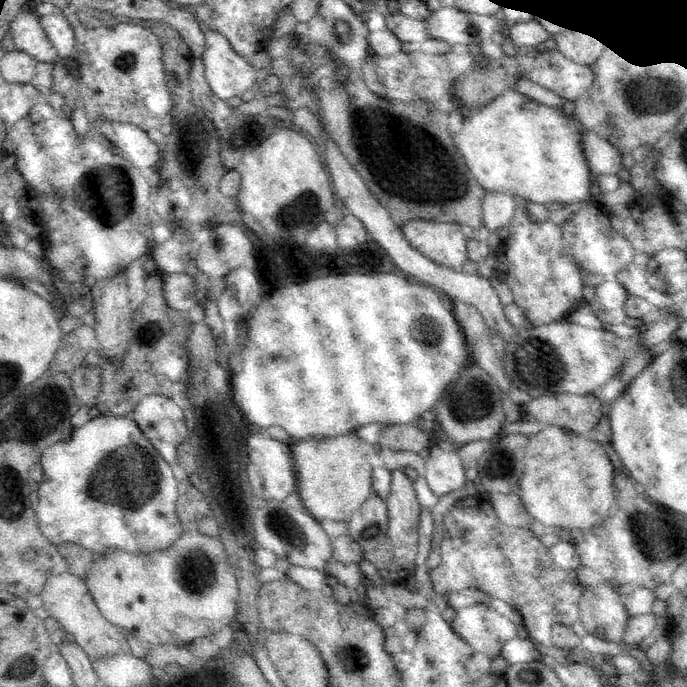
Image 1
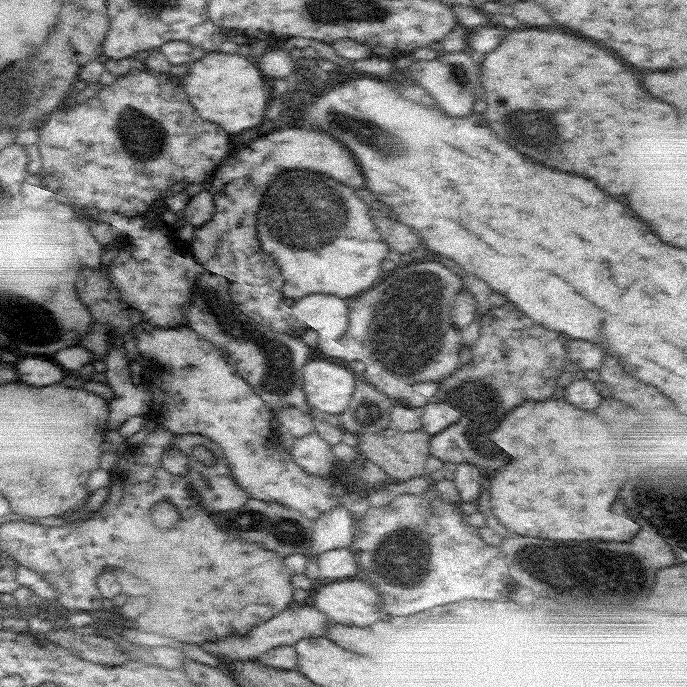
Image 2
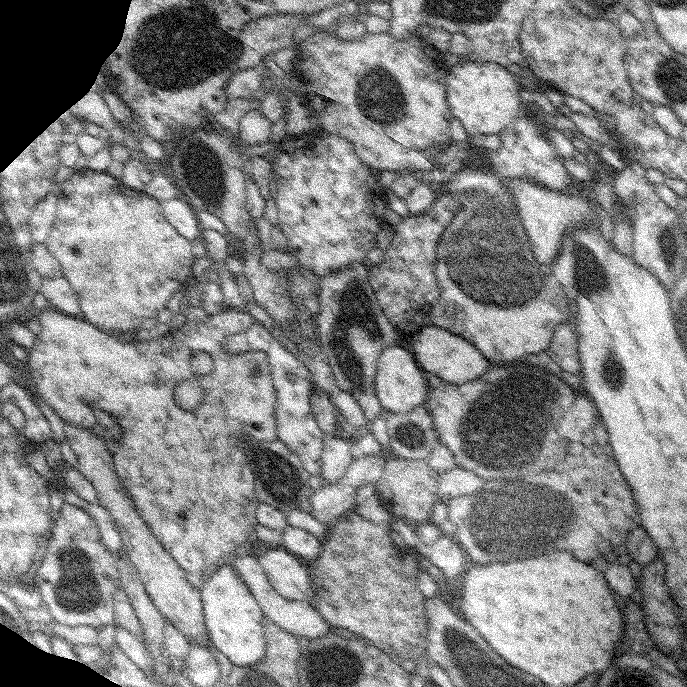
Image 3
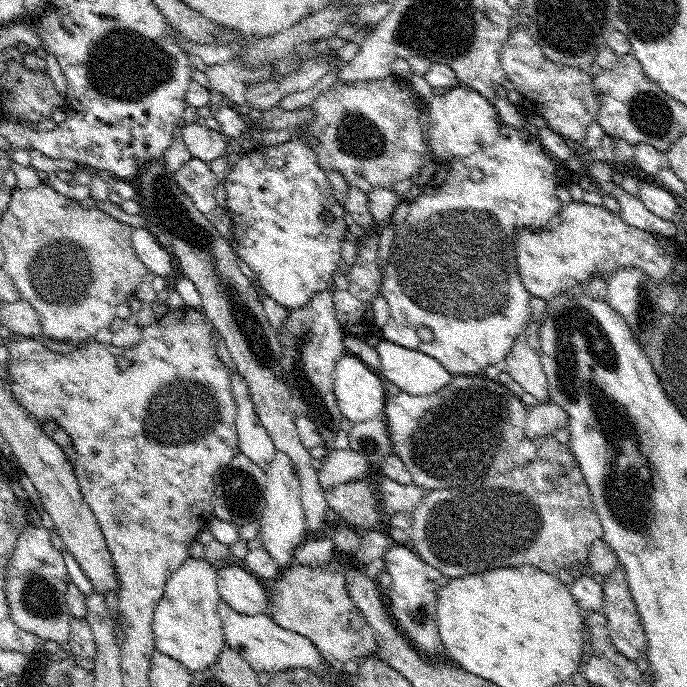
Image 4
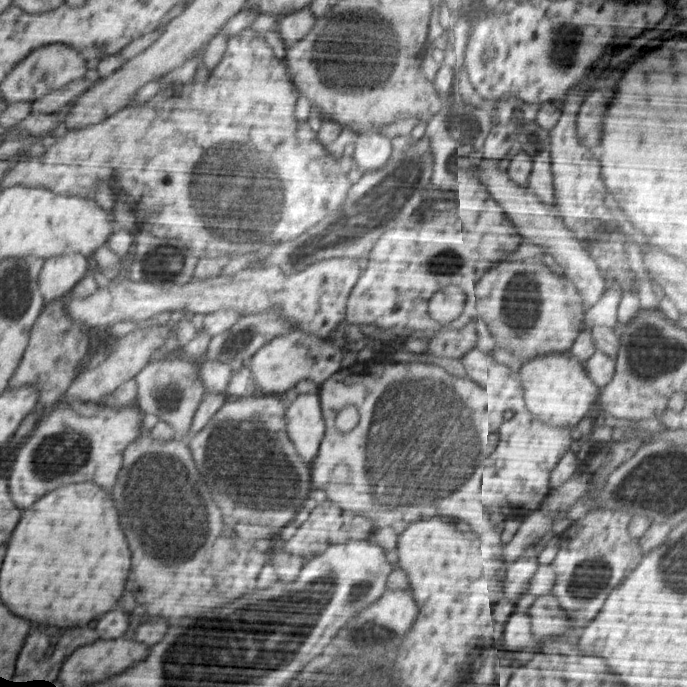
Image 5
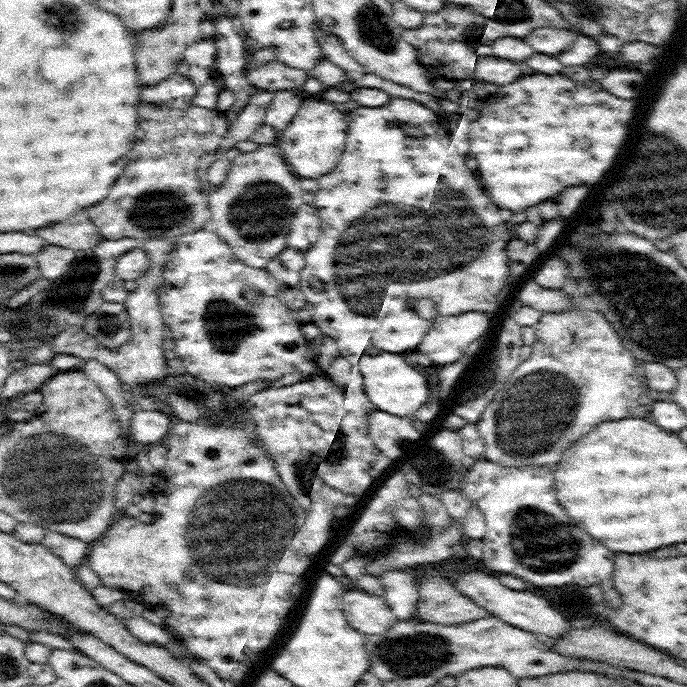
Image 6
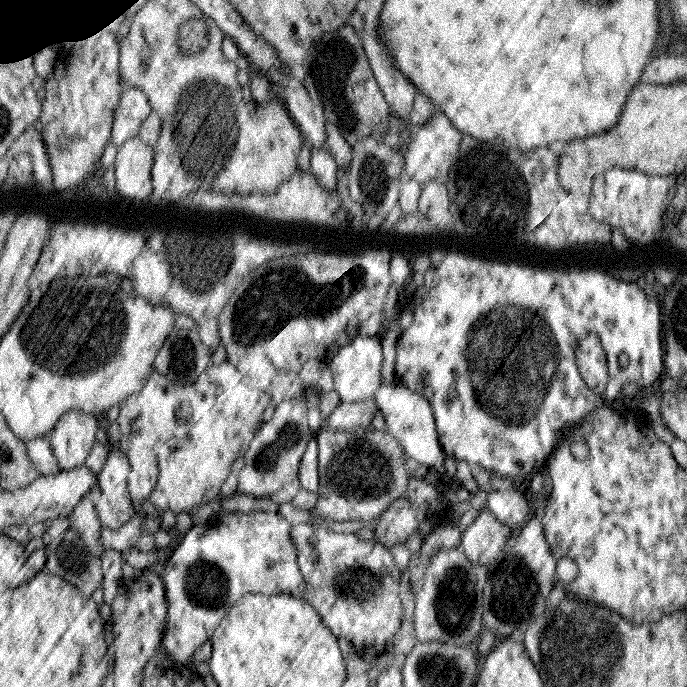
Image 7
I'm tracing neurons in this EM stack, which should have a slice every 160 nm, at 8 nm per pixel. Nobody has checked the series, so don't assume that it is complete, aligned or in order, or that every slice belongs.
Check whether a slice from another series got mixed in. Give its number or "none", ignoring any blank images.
1

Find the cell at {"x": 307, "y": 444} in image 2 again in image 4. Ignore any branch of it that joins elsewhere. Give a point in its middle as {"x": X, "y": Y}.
{"x": 282, "y": 526}

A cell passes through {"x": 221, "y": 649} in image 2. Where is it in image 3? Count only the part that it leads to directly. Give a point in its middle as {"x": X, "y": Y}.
{"x": 299, "y": 618}

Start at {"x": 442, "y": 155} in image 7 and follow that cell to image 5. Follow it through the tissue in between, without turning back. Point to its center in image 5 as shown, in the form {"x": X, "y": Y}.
{"x": 590, "y": 116}

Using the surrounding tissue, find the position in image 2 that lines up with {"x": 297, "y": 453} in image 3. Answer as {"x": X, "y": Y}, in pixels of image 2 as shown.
{"x": 284, "y": 494}

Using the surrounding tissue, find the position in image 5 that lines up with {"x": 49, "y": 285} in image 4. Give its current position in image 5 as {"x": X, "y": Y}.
{"x": 335, "y": 41}

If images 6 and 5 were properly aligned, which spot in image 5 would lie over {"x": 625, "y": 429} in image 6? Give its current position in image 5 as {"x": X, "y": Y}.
{"x": 119, "y": 583}

